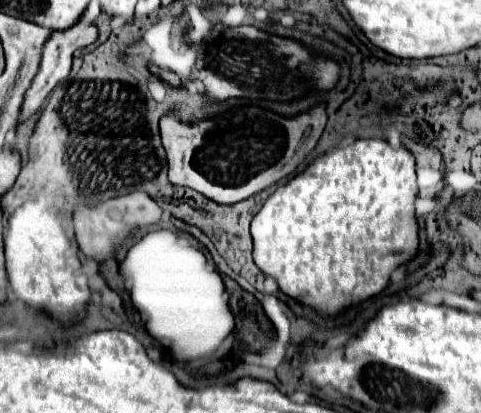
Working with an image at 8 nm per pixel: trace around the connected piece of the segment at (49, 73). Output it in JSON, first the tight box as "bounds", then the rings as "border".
{"bounds":[19,18,97,122],"border":[[[83,18],[79,24],[75,24],[73,28],[63,30],[63,32],[53,32],[53,34],[49,36],[49,40],[45,42],[43,52],[41,52],[39,70],[37,70],[37,74],[35,74],[35,78],[33,78],[31,86],[27,88],[27,94],[25,94],[25,98],[23,98],[23,106],[21,106],[19,122],[31,118],[31,116],[45,104],[45,100],[47,100],[47,96],[53,92],[53,88],[55,88],[63,78],[69,76],[69,72],[71,72],[71,58],[73,58],[73,52],[79,50],[81,46],[87,46],[87,44],[95,42],[95,40],[97,40],[97,28],[95,28],[93,24],[87,24],[85,18]]]}

